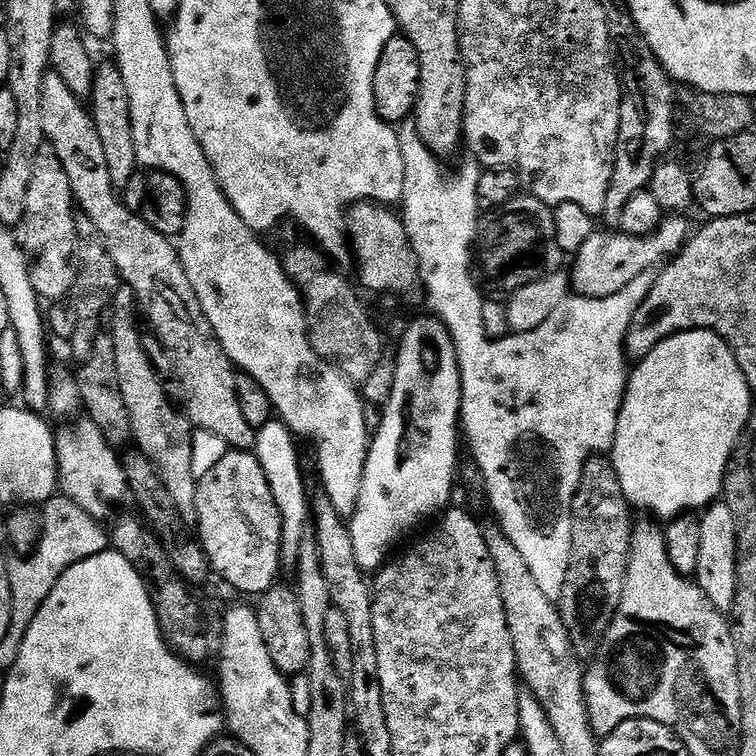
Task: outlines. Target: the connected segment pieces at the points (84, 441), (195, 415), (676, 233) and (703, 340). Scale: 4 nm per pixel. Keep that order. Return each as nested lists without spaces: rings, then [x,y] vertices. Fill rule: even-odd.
[[[82,420],[82,423],[74,428],[66,428],[56,436],[56,461],[59,466],[59,480],[61,495],[85,510],[98,521],[105,521],[110,512],[110,505],[127,499],[130,489],[128,479],[125,476],[121,457],[105,440],[105,436],[98,430],[95,423],[89,420]]]
[[[49,74],[42,82],[42,130],[50,148],[52,144],[51,151],[62,162],[66,178],[70,178],[70,186],[79,211],[86,218],[90,218],[90,222],[94,222],[104,249],[108,251],[108,256],[120,271],[121,281],[136,295],[143,315],[144,312],[148,315],[153,330],[160,335],[160,340],[168,347],[169,354],[176,359],[176,372],[180,375],[181,386],[184,387],[184,393],[181,394],[180,400],[178,399],[178,404],[187,416],[188,423],[193,429],[200,431],[201,428],[202,431],[225,440],[229,449],[255,449],[257,429],[252,428],[250,422],[246,422],[245,416],[242,415],[242,406],[238,406],[237,369],[220,345],[216,331],[210,326],[200,305],[198,294],[194,294],[194,286],[190,286],[190,278],[186,278],[186,270],[180,261],[177,245],[169,237],[158,234],[158,230],[149,226],[139,211],[131,212],[120,201],[121,193],[110,178],[110,166],[106,166],[102,138],[98,138],[96,123],[92,121],[85,101],[76,96],[74,90],[70,90],[70,86],[66,86],[66,82],[62,82],[62,78],[55,74]]]
[[[680,214],[665,215],[659,230],[651,236],[600,236],[594,234],[582,250],[575,253],[576,265],[570,272],[570,288],[577,296],[589,296],[590,298],[606,298],[610,294],[618,294],[634,278],[638,278],[644,272],[652,272],[659,260],[667,261],[675,257],[683,249],[690,239],[688,224],[685,217]]]
[[[691,328],[689,332],[675,332],[670,338],[656,344],[654,350],[650,350],[650,354],[646,354],[637,364],[640,365],[637,368],[635,365],[631,369],[628,386],[624,389],[624,404],[620,407],[620,417],[616,423],[616,437],[610,453],[612,465],[618,474],[618,482],[622,486],[622,494],[633,509],[645,508],[646,511],[653,512],[653,514],[648,513],[653,517],[675,518],[696,510],[692,508],[707,509],[708,505],[723,493],[724,475],[728,473],[728,466],[732,463],[736,446],[740,443],[740,437],[744,435],[744,430],[748,427],[750,414],[754,411],[754,404],[752,404],[754,390],[746,382],[728,343],[718,333],[710,332],[706,328]]]

